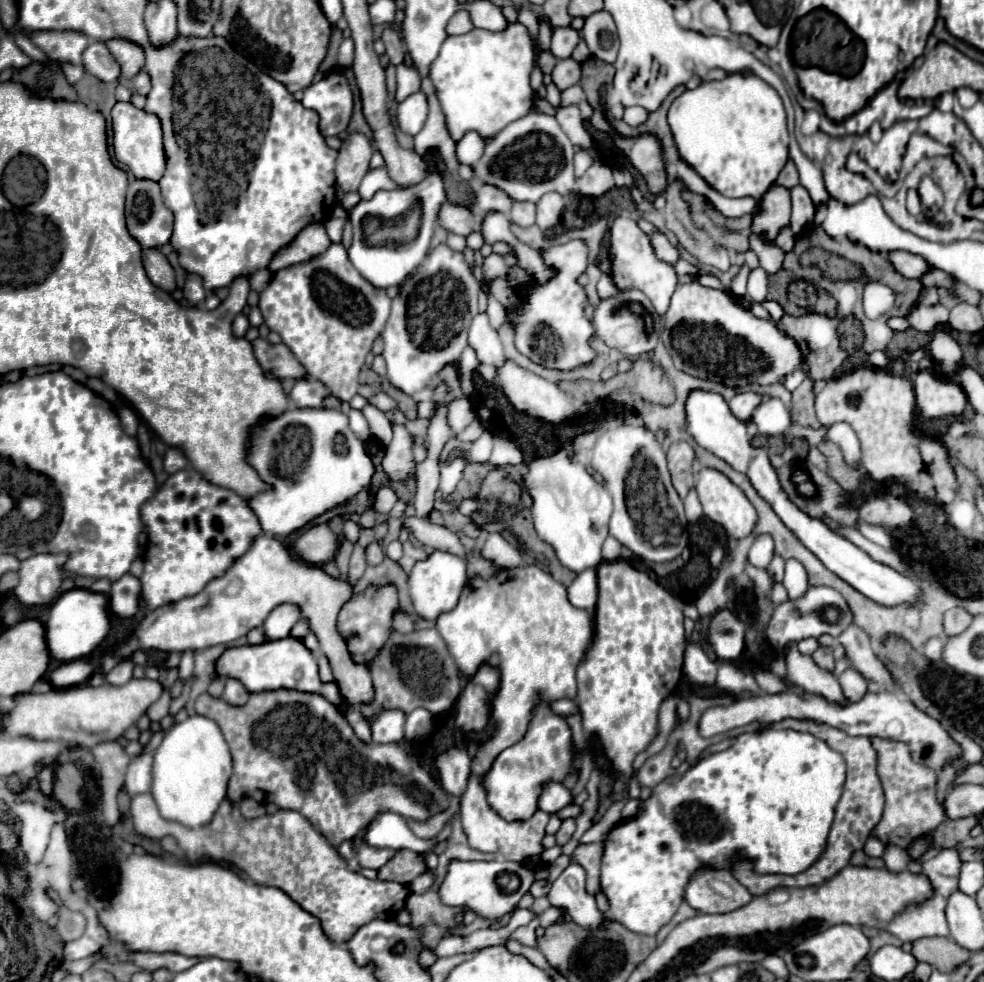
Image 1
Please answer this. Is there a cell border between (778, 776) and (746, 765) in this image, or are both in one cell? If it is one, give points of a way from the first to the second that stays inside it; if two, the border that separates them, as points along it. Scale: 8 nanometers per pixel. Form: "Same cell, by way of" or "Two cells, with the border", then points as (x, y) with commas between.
Same cell, by way of (758, 784)

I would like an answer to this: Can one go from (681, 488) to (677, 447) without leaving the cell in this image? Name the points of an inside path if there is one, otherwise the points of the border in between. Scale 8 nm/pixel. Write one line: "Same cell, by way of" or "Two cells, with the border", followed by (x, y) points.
Same cell, by way of (680, 485)

